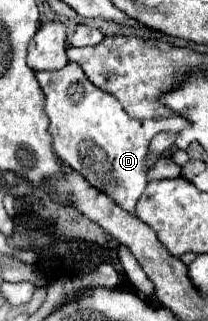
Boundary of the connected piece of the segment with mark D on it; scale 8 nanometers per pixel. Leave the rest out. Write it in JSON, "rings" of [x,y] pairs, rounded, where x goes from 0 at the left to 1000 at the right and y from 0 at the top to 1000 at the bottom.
{"rings":[[[341,193],[274,224],[178,224],[178,249],[216,293],[216,355],[245,374],[284,498],[380,536],[438,579],[524,604],[563,642],[659,673],[649,636],[716,573],[716,449],[784,405],[880,405],[880,368],[832,355],[764,374],[639,374],[543,293],[438,262],[409,224]]]}

